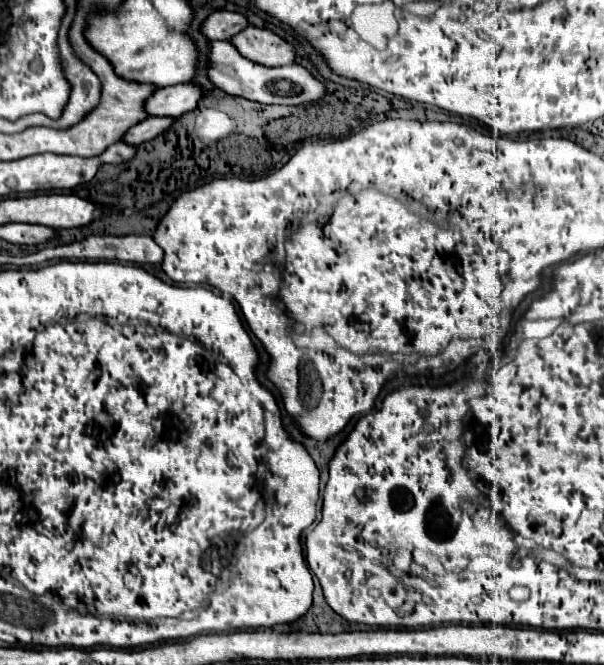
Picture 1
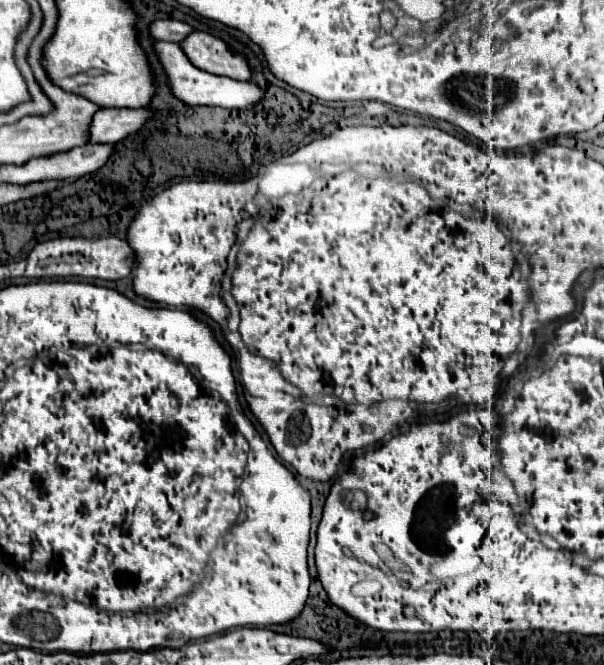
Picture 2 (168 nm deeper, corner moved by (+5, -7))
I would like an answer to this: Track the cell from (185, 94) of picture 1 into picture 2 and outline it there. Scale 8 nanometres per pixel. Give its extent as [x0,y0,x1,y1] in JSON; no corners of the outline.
[90,107,154,143]

